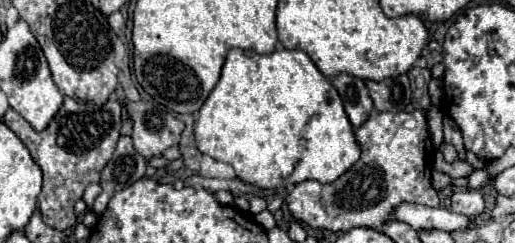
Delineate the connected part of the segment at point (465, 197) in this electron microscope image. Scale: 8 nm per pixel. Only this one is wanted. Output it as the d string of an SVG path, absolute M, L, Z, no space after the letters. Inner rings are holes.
M459 190L451 196L451 210L455 214L475 218L483 212L483 208L485 208L485 202L479 190Z

